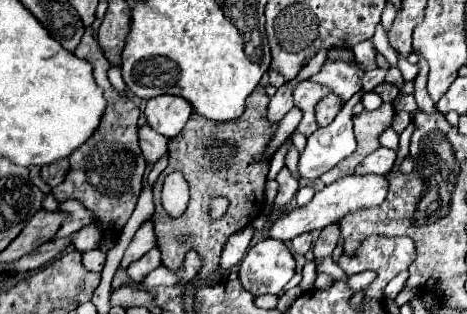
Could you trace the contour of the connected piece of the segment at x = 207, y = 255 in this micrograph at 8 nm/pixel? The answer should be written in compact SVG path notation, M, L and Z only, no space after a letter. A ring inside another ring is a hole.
M257 86L251 96L247 98L247 104L245 104L245 112L237 118L237 120L229 120L229 122L215 122L215 120L207 120L203 116L199 116L197 112L191 114L191 118L187 120L185 128L169 140L169 164L167 168L161 172L157 184L153 186L153 202L155 202L155 214L153 214L153 224L155 224L155 236L157 236L157 248L161 250L161 256L163 256L163 266L169 268L169 270L181 270L183 268L183 262L185 262L185 252L189 248L195 248L203 260L201 264L201 270L197 272L197 276L187 284L195 284L195 282L207 282L211 278L211 274L219 268L219 258L221 258L221 250L223 246L227 244L227 240L237 234L241 228L245 228L247 224L251 224L255 218L259 218L265 210L265 176L269 172L269 158L263 158L263 160L257 160L257 156L265 154L265 150L269 148L269 142L273 140L273 134L277 130L277 122L271 122L267 118L267 106L269 106L269 96L265 92L263 86ZM171 172L183 172L185 180L189 182L191 186L191 198L189 198L189 204L187 204L187 210L179 216L179 218L173 218L169 216L163 206L161 206L161 182L167 174ZM217 196L223 196L229 200L229 208L227 212L221 216L221 218L211 218L209 214L209 202Z

